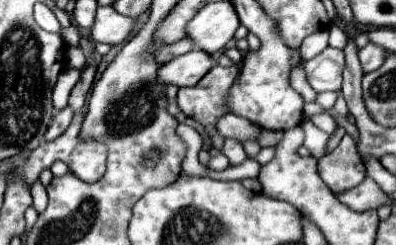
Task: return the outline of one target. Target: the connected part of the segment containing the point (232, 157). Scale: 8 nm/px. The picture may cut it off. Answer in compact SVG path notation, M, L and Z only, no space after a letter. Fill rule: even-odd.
M231 138L225 140L223 154L229 158L229 166L237 166L237 164L241 164L247 158L247 154L245 154L243 146L239 144L239 140L231 140Z

